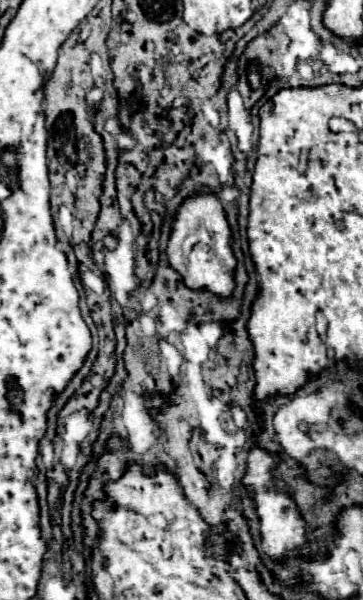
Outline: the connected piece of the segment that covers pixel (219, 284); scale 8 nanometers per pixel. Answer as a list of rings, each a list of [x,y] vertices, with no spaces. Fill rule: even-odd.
[[[200,190],[198,196],[184,200],[184,204],[178,208],[174,226],[172,226],[172,236],[168,242],[168,260],[170,266],[184,278],[186,286],[198,290],[198,288],[208,288],[210,292],[218,296],[230,296],[234,288],[234,268],[236,268],[236,258],[230,246],[230,226],[226,220],[226,212],[218,200],[216,194],[210,194],[206,190]],[[204,226],[208,234],[208,242],[196,242],[190,252],[184,252],[184,242],[188,236],[196,234],[198,228]]]

